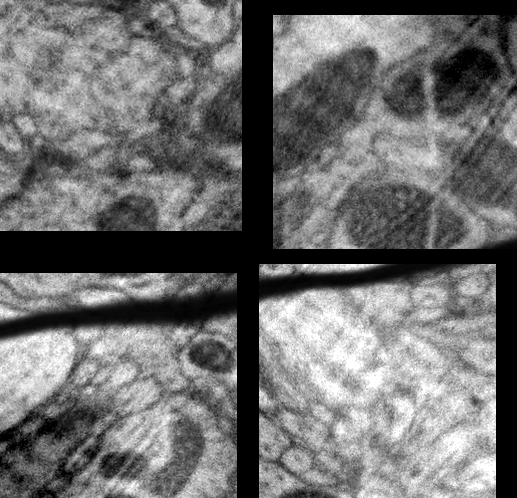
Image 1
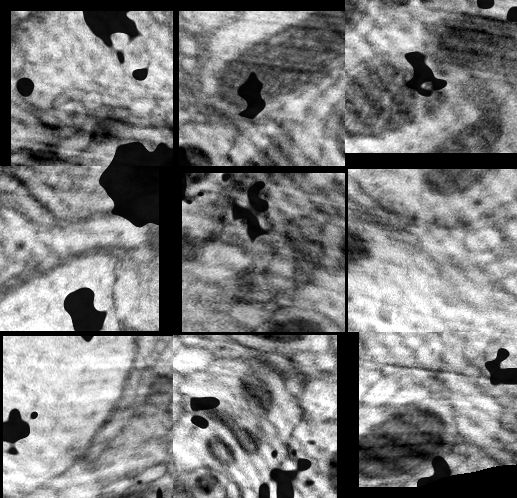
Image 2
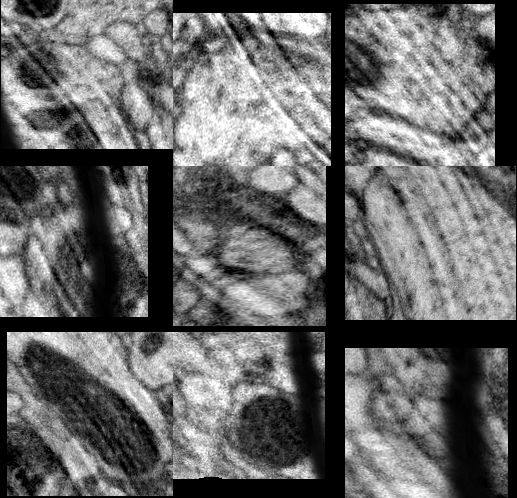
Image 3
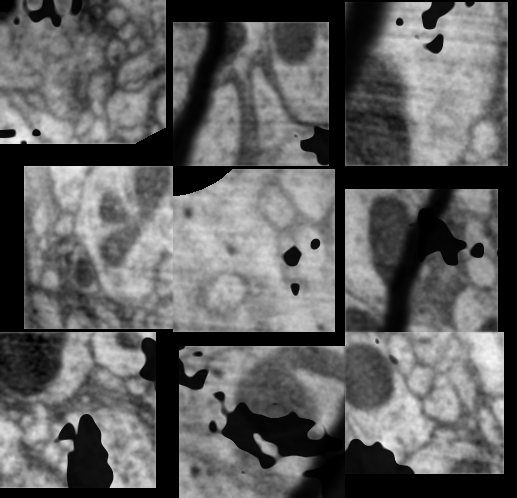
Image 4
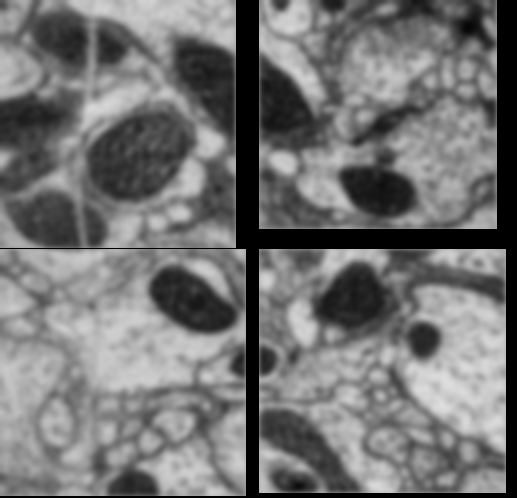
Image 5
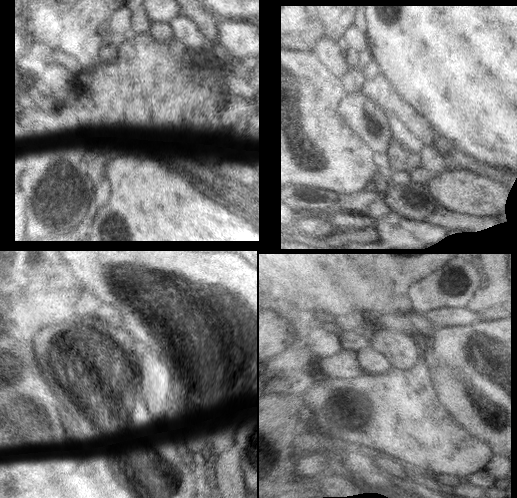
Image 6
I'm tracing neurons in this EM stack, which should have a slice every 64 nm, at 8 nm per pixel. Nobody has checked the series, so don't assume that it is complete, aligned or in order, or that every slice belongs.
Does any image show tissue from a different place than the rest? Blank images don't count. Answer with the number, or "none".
none

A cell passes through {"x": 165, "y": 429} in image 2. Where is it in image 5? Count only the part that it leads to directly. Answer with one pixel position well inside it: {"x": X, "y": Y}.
{"x": 425, "y": 464}

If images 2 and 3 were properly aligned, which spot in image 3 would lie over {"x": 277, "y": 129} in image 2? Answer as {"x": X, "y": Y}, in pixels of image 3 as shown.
{"x": 97, "y": 485}

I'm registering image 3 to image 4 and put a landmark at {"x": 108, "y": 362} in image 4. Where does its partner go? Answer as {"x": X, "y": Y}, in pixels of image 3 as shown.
{"x": 160, "y": 379}

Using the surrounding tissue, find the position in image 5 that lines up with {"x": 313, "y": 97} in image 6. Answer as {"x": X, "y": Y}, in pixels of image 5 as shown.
{"x": 340, "y": 436}

